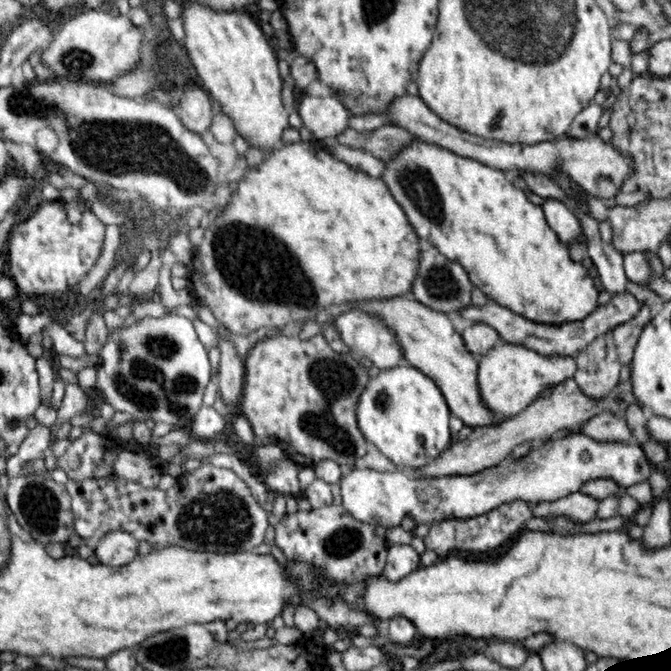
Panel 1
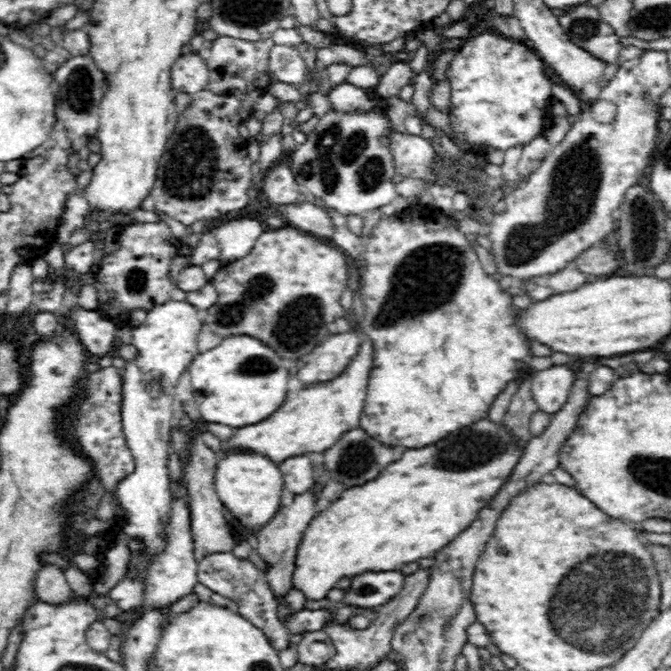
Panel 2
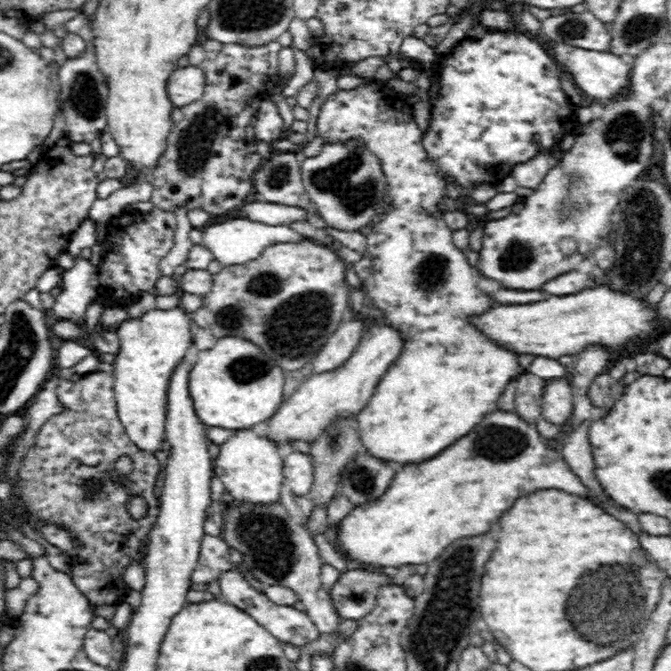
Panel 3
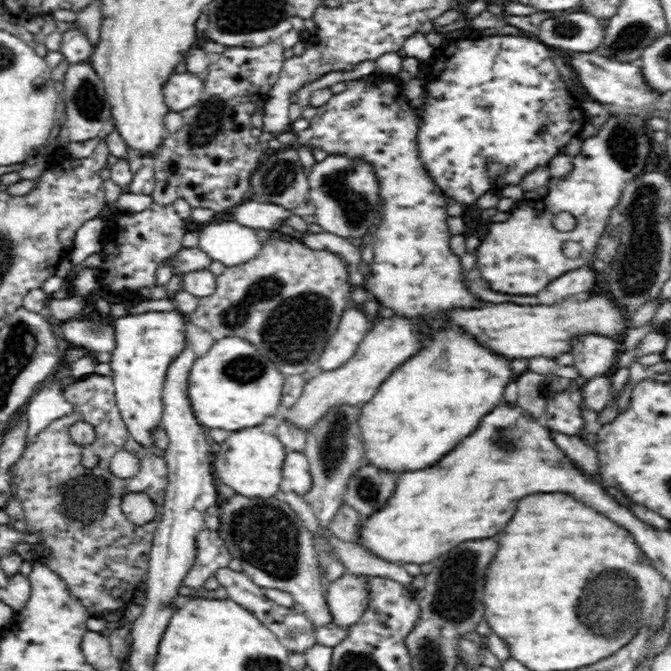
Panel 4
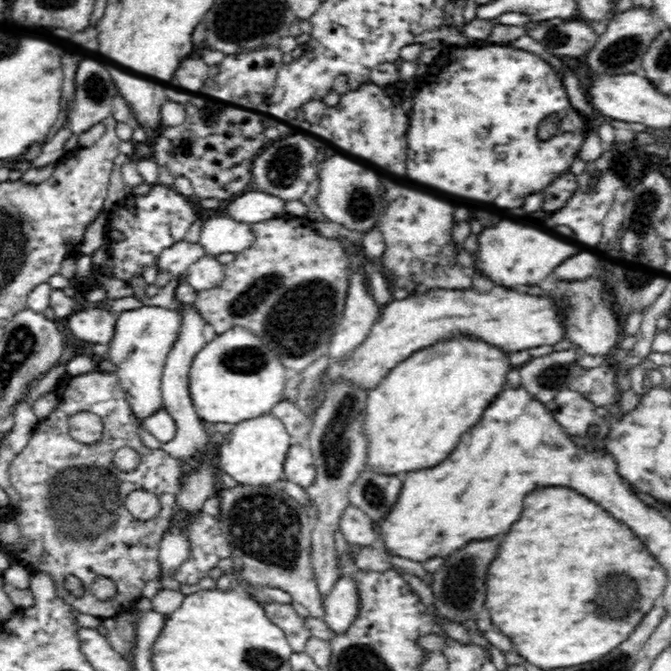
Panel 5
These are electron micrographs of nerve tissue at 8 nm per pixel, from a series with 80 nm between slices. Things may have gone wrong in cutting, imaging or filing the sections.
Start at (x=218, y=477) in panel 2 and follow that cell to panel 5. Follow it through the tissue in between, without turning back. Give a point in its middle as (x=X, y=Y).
(x=254, y=452)

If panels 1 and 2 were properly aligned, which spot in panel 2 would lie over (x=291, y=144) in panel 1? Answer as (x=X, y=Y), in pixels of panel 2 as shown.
(x=532, y=344)

